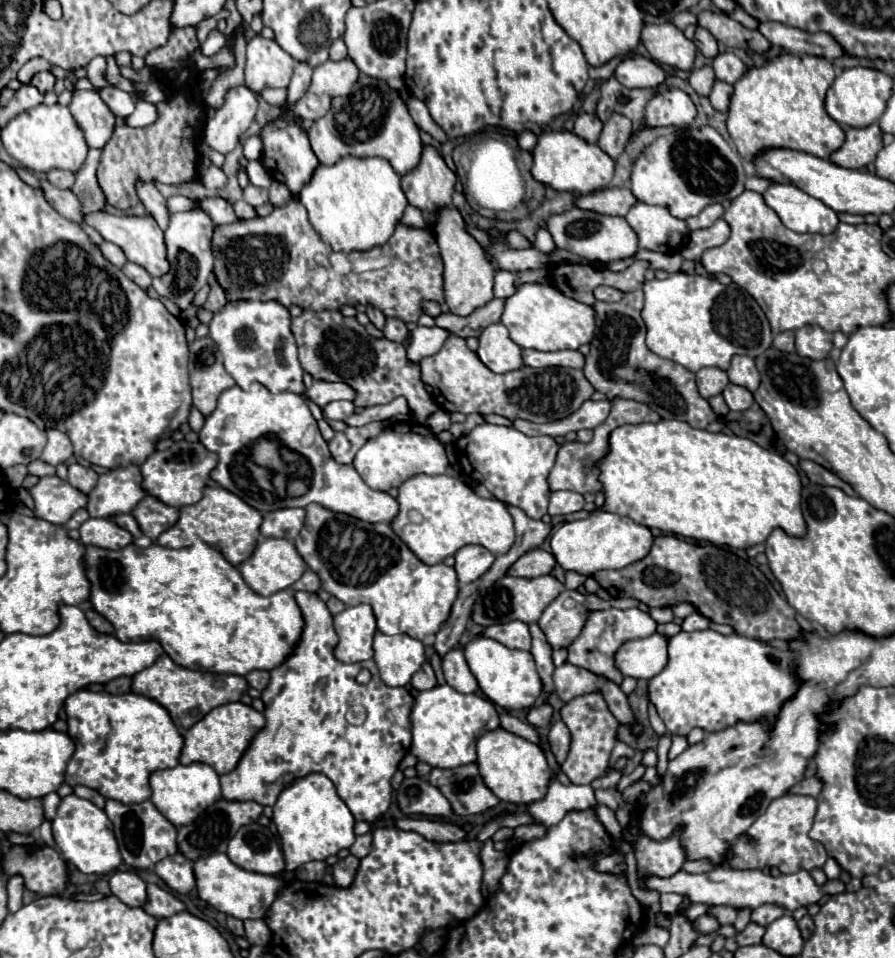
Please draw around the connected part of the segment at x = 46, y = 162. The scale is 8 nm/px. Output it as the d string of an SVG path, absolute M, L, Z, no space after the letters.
M40 104L12 118L6 128L2 128L2 144L12 158L16 158L22 166L32 172L48 172L54 168L76 172L88 156L88 144L84 142L80 126L72 118L70 110L60 104Z

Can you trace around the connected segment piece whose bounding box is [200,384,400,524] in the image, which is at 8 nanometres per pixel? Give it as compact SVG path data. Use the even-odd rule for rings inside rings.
M252 384L248 392L244 392L240 386L232 386L220 394L216 410L206 418L206 424L200 430L200 442L220 456L218 466L212 470L212 478L222 488L240 494L244 502L260 512L290 506L304 508L316 502L332 512L342 512L364 522L390 524L400 510L396 498L392 498L388 492L378 492L364 484L364 480L356 474L354 466L342 466L334 462L324 438L320 436L308 404L298 394L272 394L260 384ZM266 436L276 436L282 446L300 454L296 462L282 464L278 472L272 470L272 476L284 476L284 482L278 488L274 488L272 478L264 482L256 478L256 464L252 464L252 446Z

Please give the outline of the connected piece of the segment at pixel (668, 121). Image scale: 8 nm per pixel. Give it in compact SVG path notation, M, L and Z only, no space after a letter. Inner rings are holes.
M678 88L656 94L648 106L642 124L648 126L688 126L696 118L696 106L690 96Z

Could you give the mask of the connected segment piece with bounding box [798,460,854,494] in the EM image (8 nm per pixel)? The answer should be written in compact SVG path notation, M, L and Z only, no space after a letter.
M800 460L800 470L808 476L810 482L814 484L820 484L820 486L840 486L840 490L844 490L846 494L854 494L852 486L848 486L844 480L840 480L834 472L822 468L820 464L812 462L812 460Z

